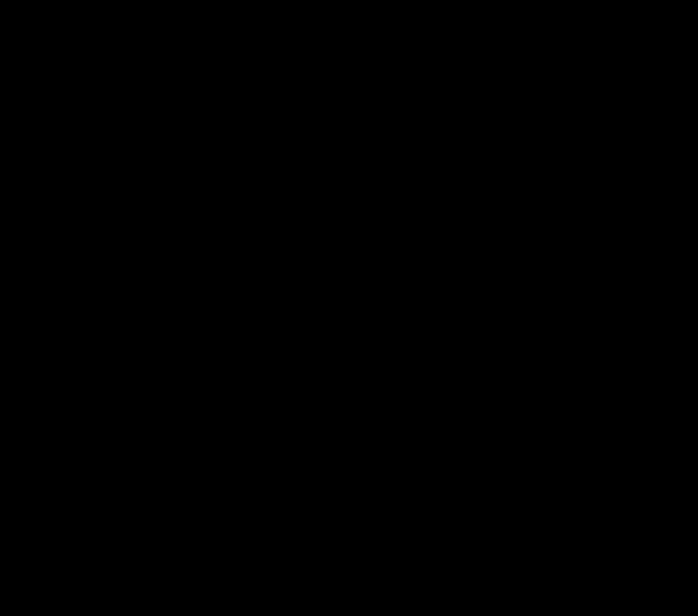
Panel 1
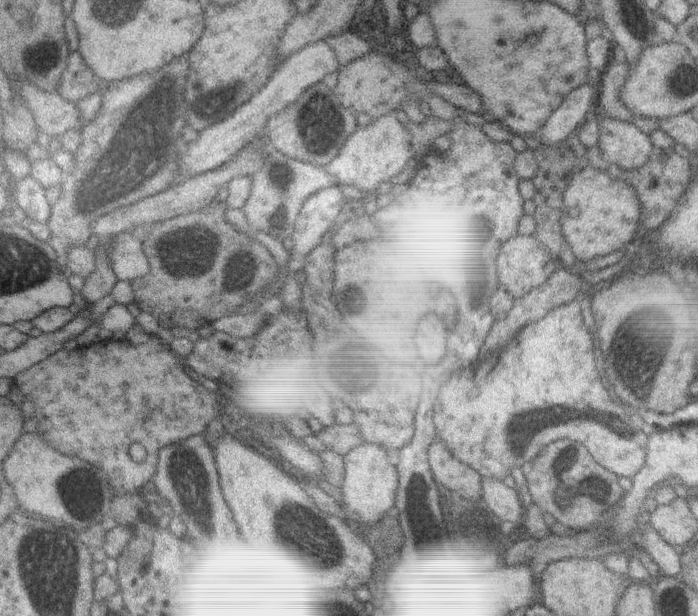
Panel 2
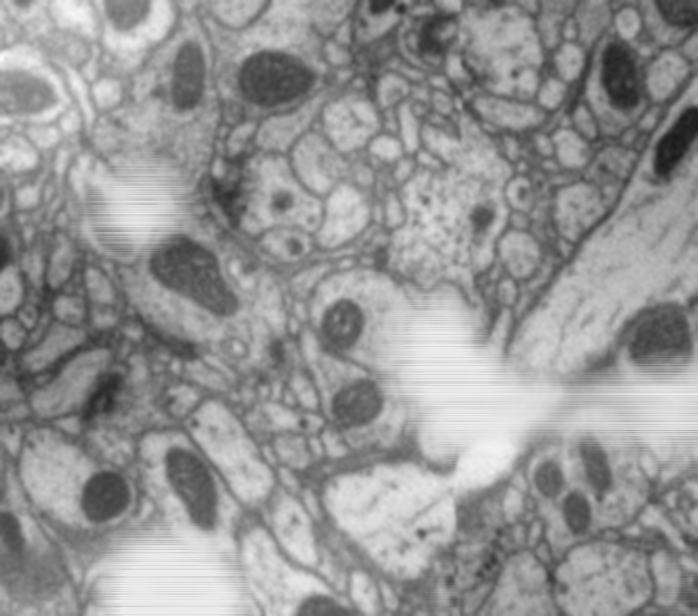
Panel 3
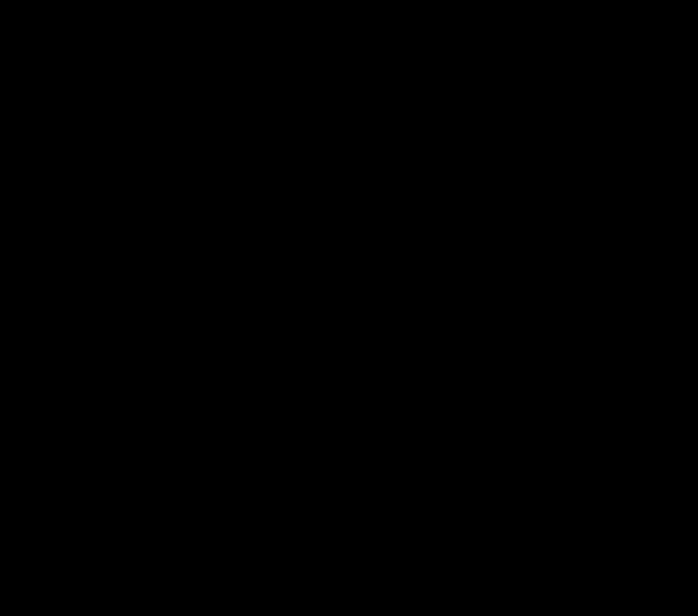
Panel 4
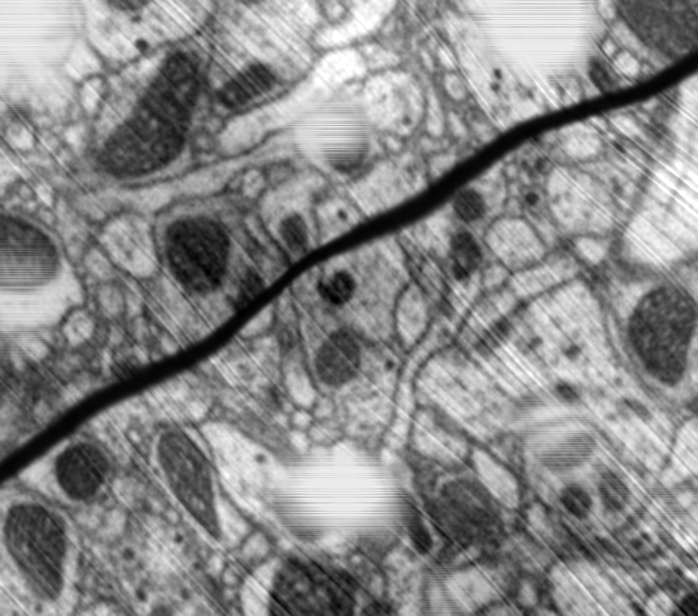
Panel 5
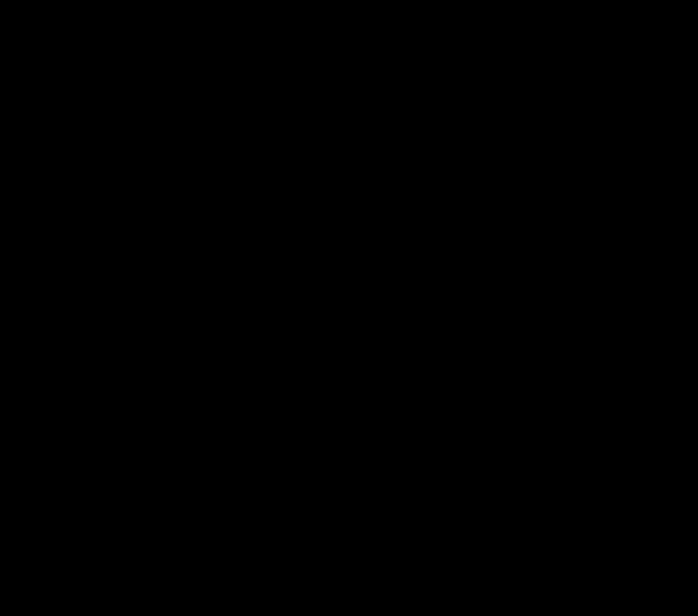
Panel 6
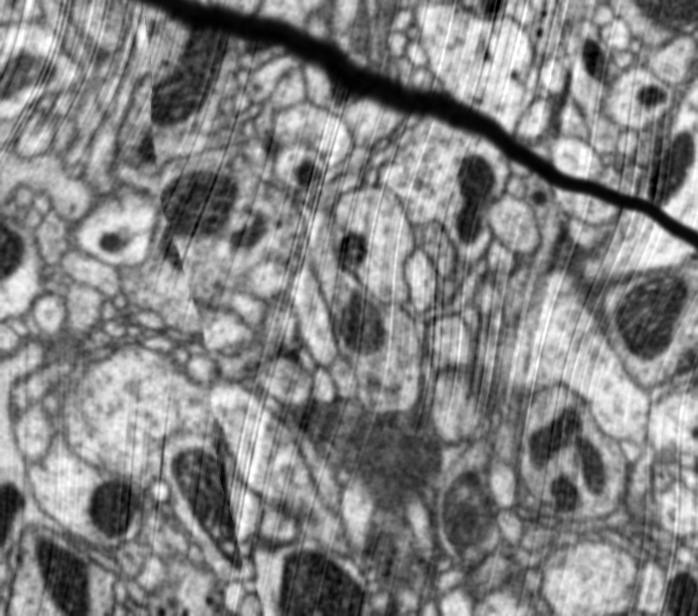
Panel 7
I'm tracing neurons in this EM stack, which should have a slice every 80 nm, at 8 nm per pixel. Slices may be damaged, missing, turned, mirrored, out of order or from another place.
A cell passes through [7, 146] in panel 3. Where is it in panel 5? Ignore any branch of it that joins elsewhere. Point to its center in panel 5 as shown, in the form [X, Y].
[20, 129]

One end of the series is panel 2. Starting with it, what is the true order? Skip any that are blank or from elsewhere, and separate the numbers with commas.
2, 5, 7, 3

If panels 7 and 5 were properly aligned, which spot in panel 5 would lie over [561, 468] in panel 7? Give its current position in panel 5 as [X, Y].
[575, 486]

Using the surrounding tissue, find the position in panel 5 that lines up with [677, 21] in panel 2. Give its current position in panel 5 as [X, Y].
[633, 74]

